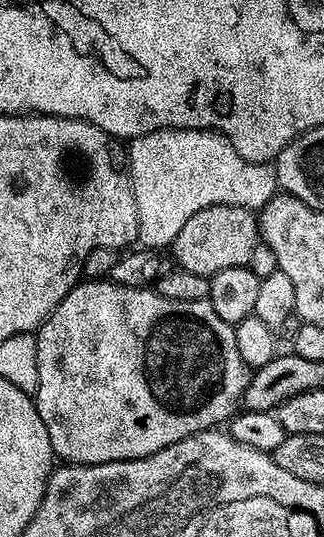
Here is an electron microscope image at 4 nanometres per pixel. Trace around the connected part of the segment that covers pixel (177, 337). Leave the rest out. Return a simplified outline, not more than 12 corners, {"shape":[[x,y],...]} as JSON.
{"shape":[[78,283],[35,332],[69,465],[228,424],[251,369],[208,298]]}

